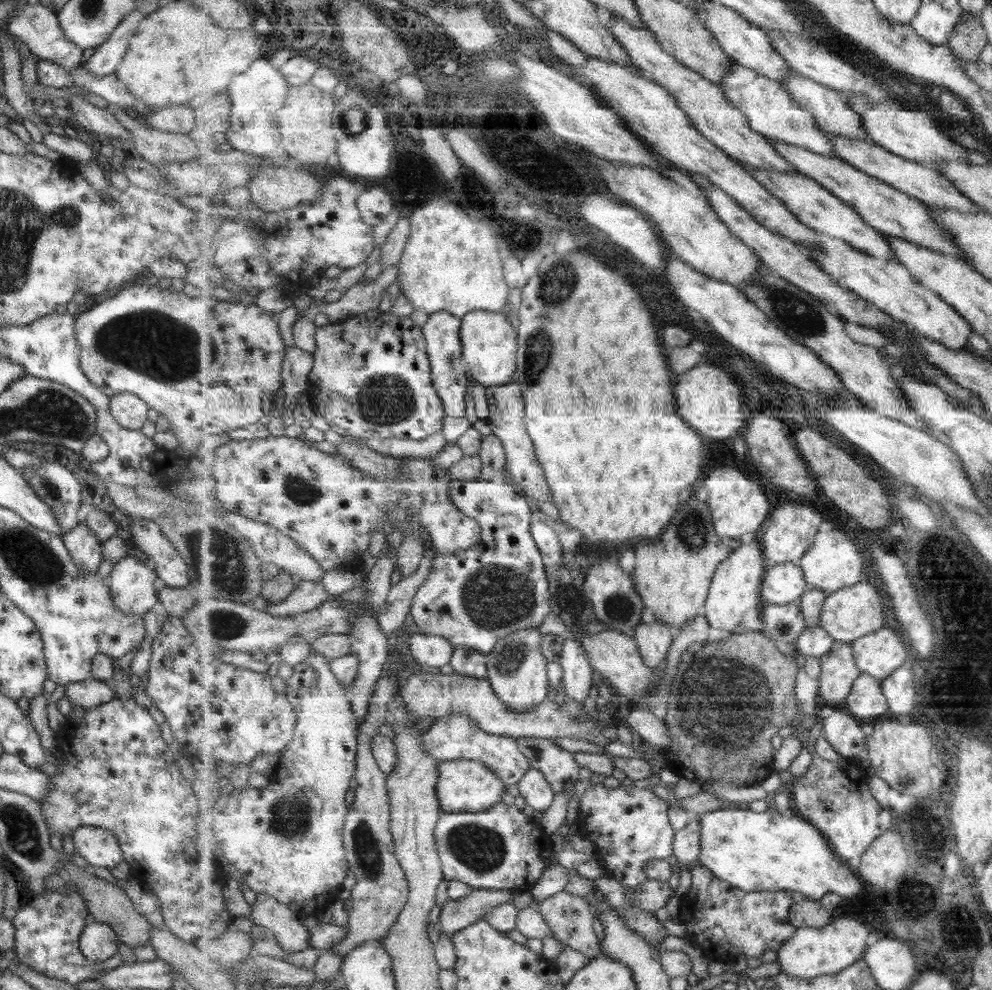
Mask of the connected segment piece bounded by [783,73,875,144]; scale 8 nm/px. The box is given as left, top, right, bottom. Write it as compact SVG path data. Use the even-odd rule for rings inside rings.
M799 73L789 75L783 85L790 91L790 95L800 107L814 114L814 117L818 121L818 126L821 127L827 135L845 136L845 138L855 138L855 140L867 141L875 144L875 142L871 141L871 137L867 135L867 131L864 129L861 118L862 114L855 112L848 104L847 93L829 88Z

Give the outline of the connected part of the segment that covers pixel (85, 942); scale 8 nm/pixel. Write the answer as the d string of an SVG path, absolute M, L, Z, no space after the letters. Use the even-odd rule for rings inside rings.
M94 922L85 925L78 938L78 949L89 962L103 962L118 950L118 938L110 926Z

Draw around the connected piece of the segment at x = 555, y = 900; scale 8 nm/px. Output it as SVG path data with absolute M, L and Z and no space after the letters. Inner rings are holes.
M565 890L550 896L541 904L541 914L545 917L547 924L554 932L554 938L560 940L567 946L586 954L590 959L602 954L601 933L599 931L598 920L586 898L571 894Z

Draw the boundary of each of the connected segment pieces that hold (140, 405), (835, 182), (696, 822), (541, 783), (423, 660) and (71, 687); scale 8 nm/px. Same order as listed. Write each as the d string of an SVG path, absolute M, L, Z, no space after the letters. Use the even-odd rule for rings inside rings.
M119 393L110 397L109 410L118 425L139 431L147 419L148 406L134 394Z
M771 138L769 142L801 175L815 179L823 188L830 190L831 194L838 195L843 202L855 208L855 211L863 216L865 222L881 230L885 235L919 243L921 246L957 257L970 264L968 256L962 252L962 247L958 245L958 242L954 241L950 230L947 230L946 226L943 226L942 222L939 222L938 218L930 212L931 208L918 198L913 198L902 190L897 190L894 186L889 186L886 182L857 170L839 158L815 154L814 151Z
M699 816L693 819L674 840L674 856L679 863L695 865L702 855L701 823Z
M538 769L526 773L526 776L518 782L520 795L535 810L544 812L551 806L555 792L546 779L546 775Z
M416 632L409 637L409 651L414 661L420 665L450 665L456 648L441 636Z
M92 678L65 685L63 695L71 706L83 708L103 705L103 702L115 699L115 691L110 682L103 683Z

